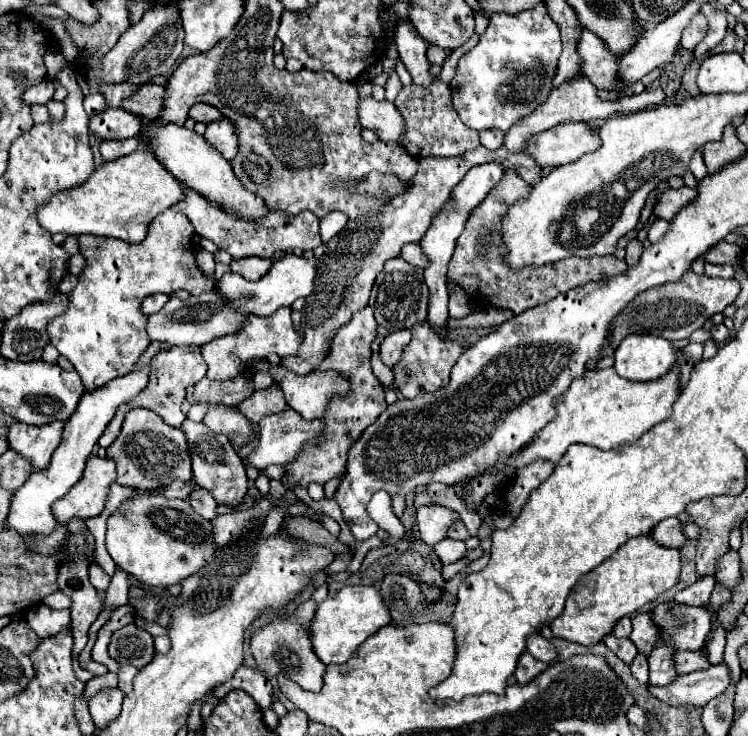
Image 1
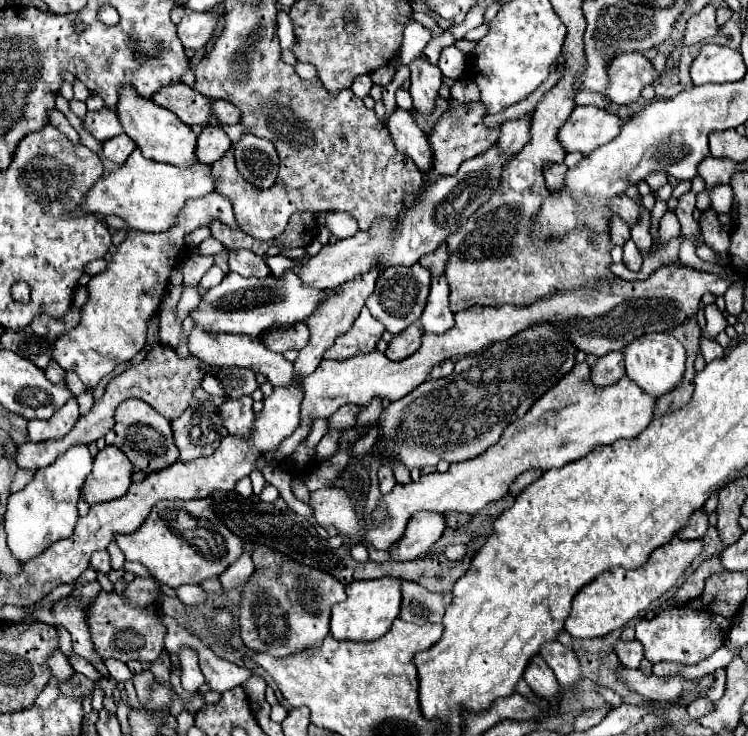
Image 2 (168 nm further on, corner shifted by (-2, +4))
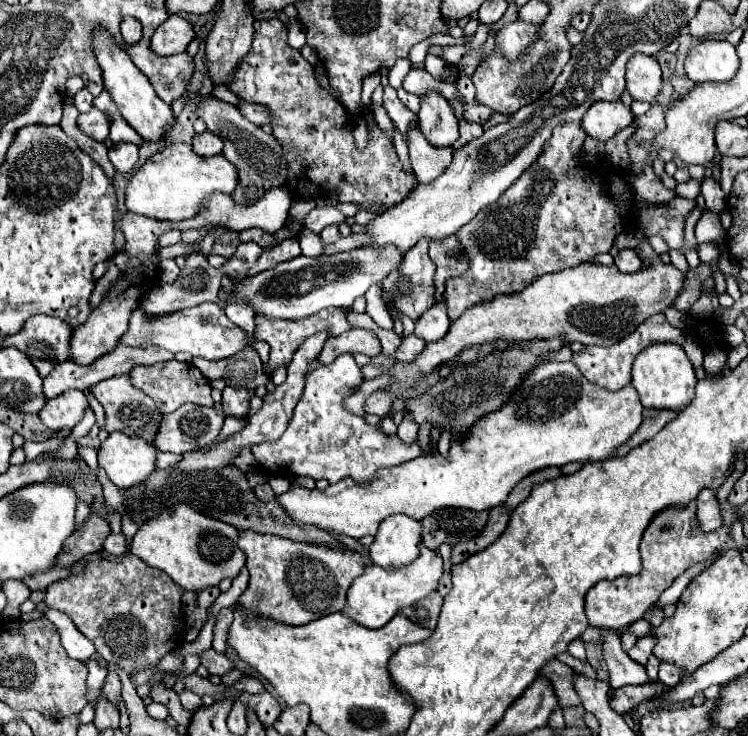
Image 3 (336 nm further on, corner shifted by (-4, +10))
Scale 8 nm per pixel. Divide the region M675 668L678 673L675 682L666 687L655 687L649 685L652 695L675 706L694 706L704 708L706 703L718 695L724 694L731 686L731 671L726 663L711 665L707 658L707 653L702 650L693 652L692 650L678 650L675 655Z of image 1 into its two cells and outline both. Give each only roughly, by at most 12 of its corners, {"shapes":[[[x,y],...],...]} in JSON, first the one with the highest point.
{"shapes":[[[678,650],[675,668],[678,675],[709,667],[702,650]],[[726,663],[678,675],[652,695],[704,708],[731,686]]]}

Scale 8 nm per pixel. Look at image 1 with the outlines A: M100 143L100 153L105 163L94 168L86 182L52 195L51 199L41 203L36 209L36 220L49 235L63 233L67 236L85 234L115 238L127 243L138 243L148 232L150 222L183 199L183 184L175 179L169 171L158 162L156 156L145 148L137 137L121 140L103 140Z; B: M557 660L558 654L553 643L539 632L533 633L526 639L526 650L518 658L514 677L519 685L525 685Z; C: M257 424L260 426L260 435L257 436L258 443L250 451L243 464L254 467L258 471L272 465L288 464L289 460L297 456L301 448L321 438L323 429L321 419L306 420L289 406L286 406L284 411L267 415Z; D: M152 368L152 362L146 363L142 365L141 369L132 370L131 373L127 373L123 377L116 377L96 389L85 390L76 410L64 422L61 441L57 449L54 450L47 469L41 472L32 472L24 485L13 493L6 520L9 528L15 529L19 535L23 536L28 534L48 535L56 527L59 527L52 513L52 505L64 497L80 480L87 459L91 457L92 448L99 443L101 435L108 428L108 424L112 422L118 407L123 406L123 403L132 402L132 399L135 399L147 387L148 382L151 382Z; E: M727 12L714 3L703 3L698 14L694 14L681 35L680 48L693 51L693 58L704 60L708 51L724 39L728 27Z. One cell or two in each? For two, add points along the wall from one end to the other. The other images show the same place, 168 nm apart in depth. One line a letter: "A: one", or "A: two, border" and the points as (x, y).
A: two, border (141, 144), (132, 152), (105, 162)
B: two, border (526, 649), (536, 658), (548, 664)
C: one
D: one
E: two, border (700, 12), (707, 20), (707, 30), (703, 39), (693, 51)

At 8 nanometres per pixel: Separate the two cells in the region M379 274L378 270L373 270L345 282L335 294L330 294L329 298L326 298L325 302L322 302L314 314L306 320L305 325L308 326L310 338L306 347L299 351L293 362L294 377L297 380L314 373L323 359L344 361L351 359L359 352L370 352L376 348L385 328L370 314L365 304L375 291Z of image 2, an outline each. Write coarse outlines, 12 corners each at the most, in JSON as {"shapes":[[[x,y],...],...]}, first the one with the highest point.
{"shapes":[[[373,270],[345,282],[306,320],[310,338],[293,362],[314,373],[374,293]],[[364,307],[323,357],[344,361],[376,348],[382,323]]]}

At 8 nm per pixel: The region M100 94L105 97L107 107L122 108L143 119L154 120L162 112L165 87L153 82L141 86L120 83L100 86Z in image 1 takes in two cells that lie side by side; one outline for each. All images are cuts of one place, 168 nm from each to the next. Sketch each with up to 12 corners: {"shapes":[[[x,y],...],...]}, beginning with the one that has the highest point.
{"shapes":[[[145,83],[121,101],[143,119],[162,112],[165,87]],[[120,83],[100,86],[107,107],[121,108],[121,101],[139,86]]]}

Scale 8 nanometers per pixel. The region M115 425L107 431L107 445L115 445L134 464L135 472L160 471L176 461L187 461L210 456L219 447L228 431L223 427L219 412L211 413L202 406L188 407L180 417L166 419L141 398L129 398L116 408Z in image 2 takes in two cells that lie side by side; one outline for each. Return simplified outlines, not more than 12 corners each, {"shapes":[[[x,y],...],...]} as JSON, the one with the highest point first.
{"shapes":[[[141,398],[116,408],[103,438],[134,464],[160,471],[179,461],[171,420]],[[219,412],[171,420],[179,461],[210,456],[228,431]]]}

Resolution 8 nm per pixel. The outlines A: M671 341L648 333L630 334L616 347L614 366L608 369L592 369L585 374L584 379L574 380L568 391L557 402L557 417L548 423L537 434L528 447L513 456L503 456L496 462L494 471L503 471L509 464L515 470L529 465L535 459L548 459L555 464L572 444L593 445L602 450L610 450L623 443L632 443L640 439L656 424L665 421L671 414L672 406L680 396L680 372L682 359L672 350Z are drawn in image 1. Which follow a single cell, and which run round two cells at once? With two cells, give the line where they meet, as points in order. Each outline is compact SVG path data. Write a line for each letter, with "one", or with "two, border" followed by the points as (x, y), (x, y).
A: two, border (679, 358), (665, 373), (649, 381), (626, 379), (613, 369), (614, 366)

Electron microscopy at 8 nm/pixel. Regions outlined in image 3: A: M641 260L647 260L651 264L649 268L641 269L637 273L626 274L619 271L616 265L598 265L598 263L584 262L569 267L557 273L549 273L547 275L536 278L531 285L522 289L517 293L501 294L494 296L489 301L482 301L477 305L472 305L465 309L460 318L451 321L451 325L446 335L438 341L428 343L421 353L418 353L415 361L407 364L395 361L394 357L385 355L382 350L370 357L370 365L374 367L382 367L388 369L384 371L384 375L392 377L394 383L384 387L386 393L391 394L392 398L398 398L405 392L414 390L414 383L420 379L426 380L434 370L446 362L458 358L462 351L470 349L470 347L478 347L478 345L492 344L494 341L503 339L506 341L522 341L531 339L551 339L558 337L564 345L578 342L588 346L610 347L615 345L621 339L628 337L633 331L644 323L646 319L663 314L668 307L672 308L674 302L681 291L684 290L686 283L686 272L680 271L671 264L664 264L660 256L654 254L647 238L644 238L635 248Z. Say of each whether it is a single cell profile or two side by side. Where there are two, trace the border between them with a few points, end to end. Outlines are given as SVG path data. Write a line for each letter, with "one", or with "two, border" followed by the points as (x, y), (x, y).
A: one

